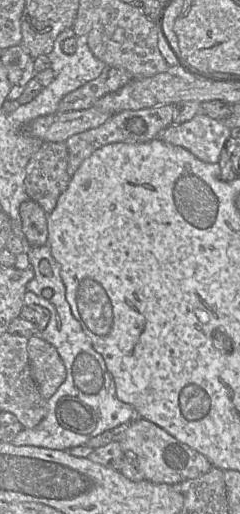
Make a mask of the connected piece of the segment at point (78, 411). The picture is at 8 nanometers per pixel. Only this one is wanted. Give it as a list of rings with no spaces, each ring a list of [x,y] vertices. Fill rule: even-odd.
[[[75,397],[59,399],[56,418],[62,427],[78,434],[89,434],[95,428],[95,415]]]

